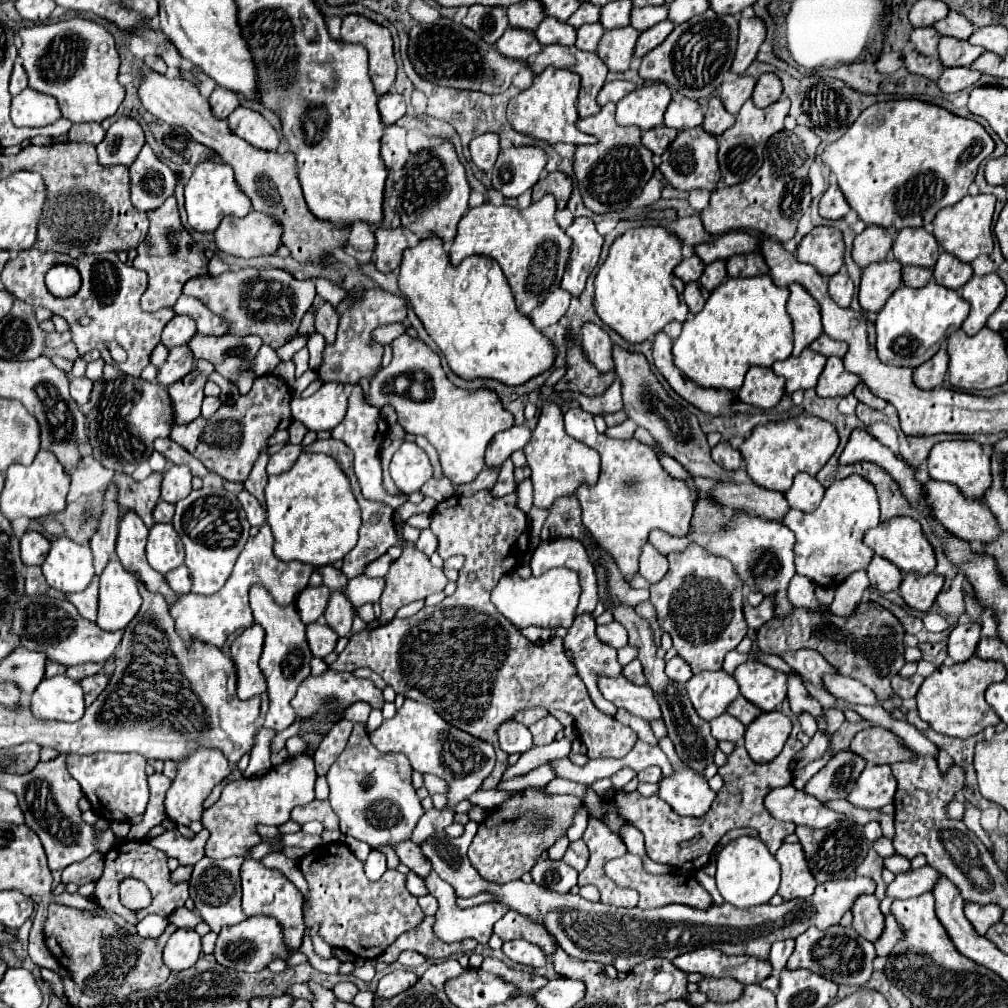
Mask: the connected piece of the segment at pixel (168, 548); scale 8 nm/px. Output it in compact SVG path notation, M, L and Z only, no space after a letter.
M154 524L148 534L146 556L152 568L160 574L168 574L184 564L184 546L172 524Z

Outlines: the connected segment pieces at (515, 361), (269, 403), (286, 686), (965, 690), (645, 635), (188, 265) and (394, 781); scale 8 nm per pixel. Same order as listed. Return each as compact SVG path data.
M424 240L404 252L398 286L456 376L520 386L552 368L554 344L516 308L514 294L496 260L470 256L460 266L452 266L440 240Z
M272 374L260 376L246 396L240 396L234 404L222 404L210 418L196 418L190 424L174 426L170 438L182 444L182 448L196 456L210 472L220 474L228 482L244 482L258 452L266 446L268 436L272 436L278 426L286 430L292 424L290 400L290 388L282 384L282 380L278 382Z
M254 584L250 588L250 608L252 608L254 622L266 630L264 652L260 656L260 668L268 680L270 710L266 714L264 728L270 728L274 732L282 732L296 720L296 712L290 706L290 700L294 698L298 684L310 674L312 652L308 648L308 642L306 642L306 630L304 630L306 626L302 624L296 608L292 604L290 606L278 606L274 602L274 598L270 596L270 592L260 584Z
M972 656L968 662L940 666L928 676L916 696L920 718L926 720L936 732L952 738L970 738L988 726L998 726L1000 718L992 706L984 700L984 692L990 684L1006 680L1006 668L1002 662L980 660Z
M624 606L624 608L612 608L612 614L614 614L614 620L618 620L626 630L628 630L628 638L630 638L630 644L636 646L640 650L638 654L638 660L642 662L644 666L644 672L646 672L646 678L648 678L648 686L654 690L654 696L662 708L662 720L666 722L666 728L668 728L668 736L670 740L674 742L676 746L676 752L680 756L680 760L690 766L692 770L696 772L704 772L706 766L710 766L714 762L714 752L718 748L718 740L712 738L710 734L710 724L706 720L702 720L688 694L686 694L686 686L680 684L680 682L672 682L666 672L664 672L664 666L666 662L660 660L656 656L656 644L654 644L654 632L648 624L648 620L642 620L632 608Z
M172 196L162 204L162 208L148 212L150 220L150 230L146 240L138 248L138 256L134 258L134 268L144 270L148 274L148 290L142 296L142 310L146 312L156 312L158 308L174 306L174 302L182 294L182 286L196 276L208 274L208 258L198 250L196 242L192 236L184 230L178 208L176 208L176 198Z
M354 724L348 746L330 766L326 778L330 784L328 800L340 820L340 832L368 842L370 848L408 840L424 814L412 786L412 766L408 758L404 754L378 752L368 740L364 724Z

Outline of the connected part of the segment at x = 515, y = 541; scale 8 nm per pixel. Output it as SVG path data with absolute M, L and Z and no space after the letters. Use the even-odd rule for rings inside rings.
M478 492L470 498L452 496L434 508L430 530L438 538L440 557L462 554L466 558L464 566L460 568L458 590L436 606L424 606L418 614L410 618L394 618L390 624L352 634L348 646L342 654L338 654L330 668L336 672L354 672L362 666L368 666L376 674L380 674L384 682L394 688L396 694L430 704L436 714L440 714L454 728L460 728L464 732L470 732L472 736L478 736L480 740L490 742L495 749L497 763L492 773L483 781L482 790L495 789L508 766L508 754L500 749L498 740L494 740L494 728L514 718L514 712L524 708L542 706L558 708L572 714L576 732L582 744L588 748L588 758L626 756L636 740L634 730L622 726L612 716L604 716L604 712L600 712L592 704L584 682L580 680L574 664L564 652L562 638L554 636L546 644L530 644L524 636L520 636L520 630L516 630L490 602L492 588L508 570L516 570L516 566L520 564L520 554L528 550L528 520L526 514L522 514L516 506L516 494L508 494L504 498L494 498L490 496L490 492ZM470 572L476 574L474 582L468 580Z

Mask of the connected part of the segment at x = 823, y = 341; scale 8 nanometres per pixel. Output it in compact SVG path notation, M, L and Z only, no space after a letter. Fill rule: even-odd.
M820 334L820 336L810 344L810 348L812 348L814 352L818 352L818 354L838 356L838 358L842 358L842 356L846 354L846 350L848 350L848 346L846 346L844 342L832 340L832 338L828 338L826 334Z

